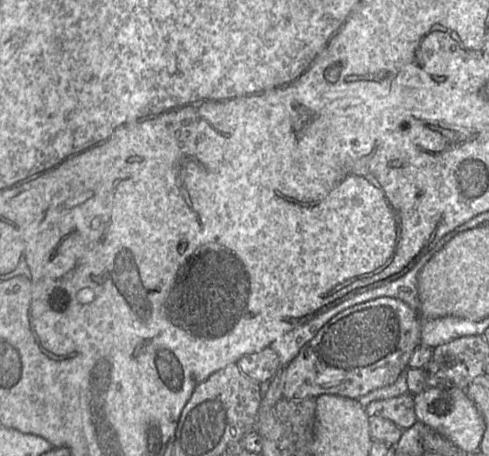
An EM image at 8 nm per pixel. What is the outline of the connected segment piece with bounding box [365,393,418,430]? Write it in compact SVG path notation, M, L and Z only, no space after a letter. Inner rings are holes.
M410 393L395 398L373 401L365 408L365 411L369 418L388 419L403 430L410 428L418 421L413 395Z

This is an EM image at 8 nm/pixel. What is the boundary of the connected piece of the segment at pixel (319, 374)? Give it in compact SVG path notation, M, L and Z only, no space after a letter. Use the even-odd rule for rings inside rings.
M394 297L376 298L340 312L285 367L283 399L317 398L331 394L358 400L375 389L393 384L408 368L413 352L421 344L421 326L422 319L418 311Z

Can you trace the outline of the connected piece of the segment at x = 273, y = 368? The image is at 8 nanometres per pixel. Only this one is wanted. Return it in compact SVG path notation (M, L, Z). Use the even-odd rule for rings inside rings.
M267 347L260 352L243 356L237 366L243 374L253 379L259 385L270 380L281 369L281 362L278 354Z

